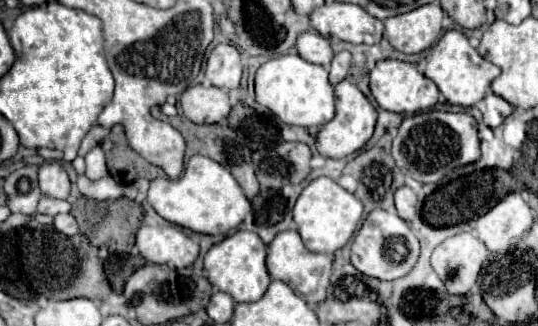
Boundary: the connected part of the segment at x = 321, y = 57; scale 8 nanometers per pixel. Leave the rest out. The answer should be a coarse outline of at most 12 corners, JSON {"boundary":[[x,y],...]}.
{"boundary":[[303,33],[297,51],[305,61],[329,67],[334,52],[319,33]]}

